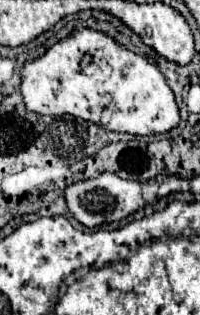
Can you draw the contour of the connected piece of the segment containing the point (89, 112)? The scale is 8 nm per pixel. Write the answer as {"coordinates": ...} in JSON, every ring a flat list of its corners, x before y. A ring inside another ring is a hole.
{"coordinates":[[75,28,43,56,25,62,21,68,21,94,29,112,71,114,113,132,149,136,169,132,179,124,179,108,161,70,123,48,109,34,91,28]]}

